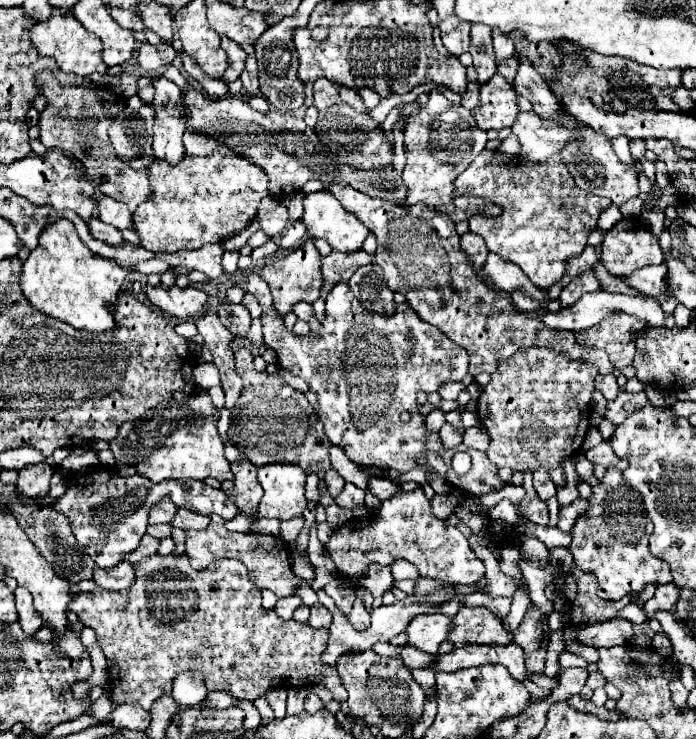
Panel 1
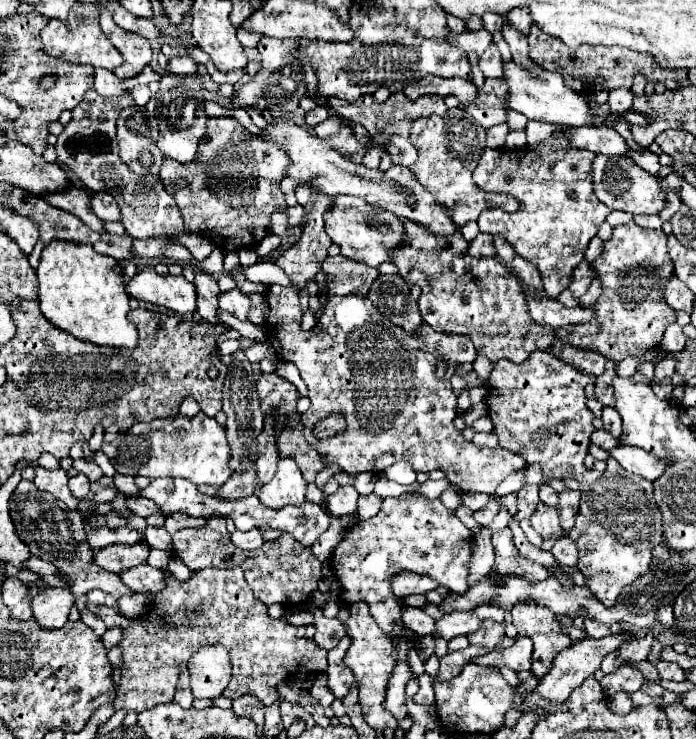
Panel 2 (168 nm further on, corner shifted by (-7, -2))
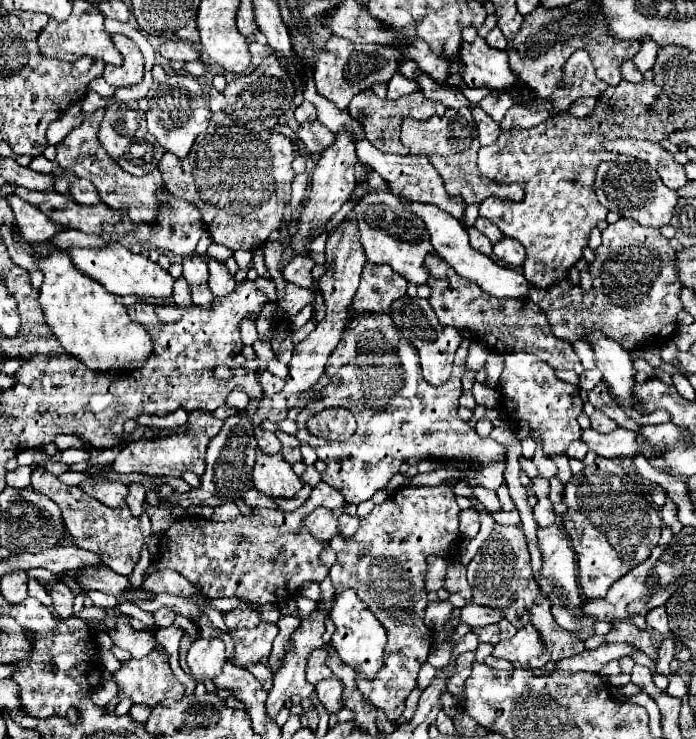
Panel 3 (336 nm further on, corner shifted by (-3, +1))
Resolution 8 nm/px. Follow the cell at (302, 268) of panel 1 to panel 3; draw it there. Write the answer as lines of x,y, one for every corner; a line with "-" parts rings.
352,129
338,131
336,139
334,139
334,145
330,145
330,147
326,147
322,151
322,157
320,157
320,161
318,161
314,173
312,173
312,185
310,185
310,191
308,191
308,201
304,203
302,215
296,221
300,229
298,229
298,235
292,237
294,255
304,253
306,251
304,245
310,241
310,239
306,239
306,235
310,231
322,233
324,225
328,223
328,219
348,201
350,193
356,187
356,177
354,177
354,165
356,165
356,161
358,161
358,157
356,157
356,145
354,145
354,133
352,133

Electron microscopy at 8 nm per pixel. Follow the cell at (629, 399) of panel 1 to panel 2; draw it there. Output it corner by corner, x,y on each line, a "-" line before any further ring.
606,406
604,408
604,414
602,414
602,422
604,422
604,428
612,434
612,436
620,436
620,430
622,430
622,422
620,422
620,414
614,410
614,408
610,408
610,406

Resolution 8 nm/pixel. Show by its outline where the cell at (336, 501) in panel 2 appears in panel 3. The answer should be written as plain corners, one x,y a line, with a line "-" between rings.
318,483
306,503
298,507
292,513
274,511
274,509
252,509
252,515
238,515
234,521
216,523
212,519
184,515
172,523
172,527
162,535
160,539
160,559
152,561
150,567
144,571
144,577
154,573
156,569
174,569
182,573
186,579
192,579
192,583
200,583
202,591
208,597
242,597
250,603
272,603
280,605
294,597
298,593
298,587
306,581
324,581
328,577
328,567
322,565
320,553
324,549
324,543
310,535
310,531
304,527
304,517
312,513
316,507
324,506
327,509
335,510
345,506
343,495
334,487
328,487
328,483

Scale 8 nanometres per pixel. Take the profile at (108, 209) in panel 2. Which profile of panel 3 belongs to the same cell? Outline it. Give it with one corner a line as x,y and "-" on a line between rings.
74,179
74,181
70,183
68,193
74,197
76,203
82,203
82,205
100,203
100,199
98,199
98,195
96,195
96,189
92,187
92,183
88,183
88,179

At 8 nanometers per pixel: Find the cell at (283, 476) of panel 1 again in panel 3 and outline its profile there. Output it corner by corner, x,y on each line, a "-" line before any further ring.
258,451
252,469
252,483
258,491
270,497
294,497
302,489
300,477
292,471
292,465
284,461
280,453
268,455

